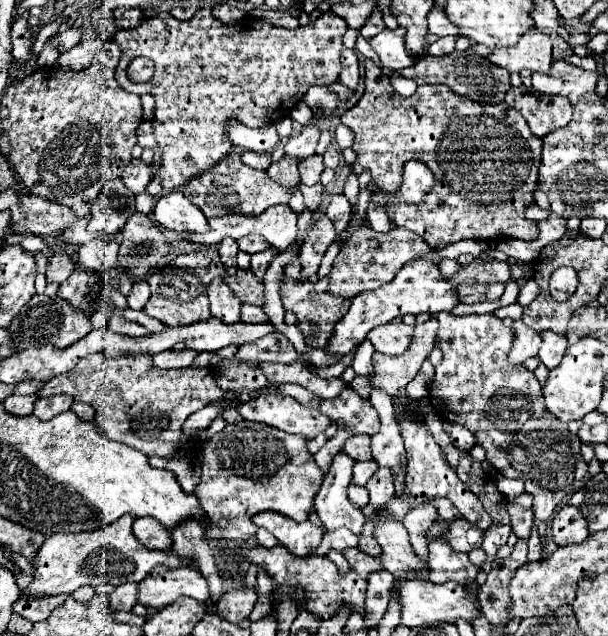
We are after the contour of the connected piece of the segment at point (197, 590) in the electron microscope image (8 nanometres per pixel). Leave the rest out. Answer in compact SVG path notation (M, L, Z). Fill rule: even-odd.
M156 565L154 571L138 583L138 603L156 609L174 603L178 597L194 597L206 603L208 595L206 579L192 567L168 569L164 565Z

